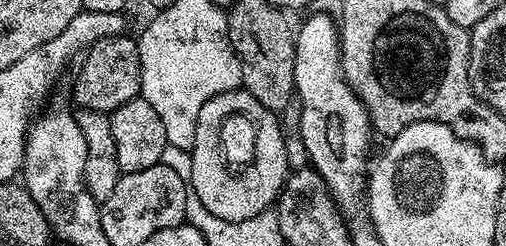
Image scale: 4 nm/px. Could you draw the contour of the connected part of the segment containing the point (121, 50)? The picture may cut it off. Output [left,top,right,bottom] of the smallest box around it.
[74,34,142,114]

